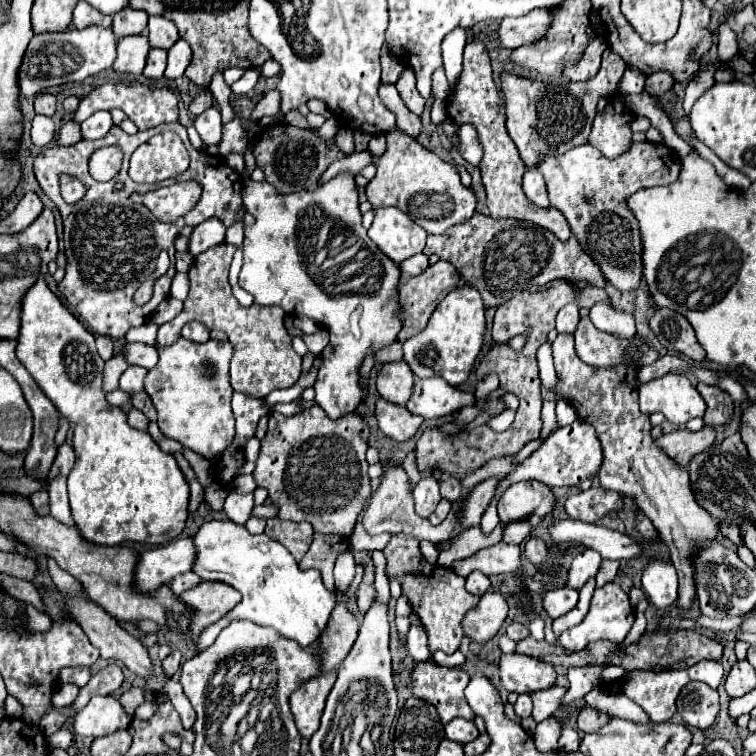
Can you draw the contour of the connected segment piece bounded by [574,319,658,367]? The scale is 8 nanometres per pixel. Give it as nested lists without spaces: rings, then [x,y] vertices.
[[[580,319],[580,325],[574,333],[576,339],[576,353],[578,357],[588,363],[588,365],[598,365],[598,367],[616,367],[626,359],[628,349],[636,347],[640,355],[636,357],[636,365],[648,365],[658,359],[658,353],[652,351],[646,343],[640,339],[618,339],[612,333],[600,331],[592,327],[590,319]]]

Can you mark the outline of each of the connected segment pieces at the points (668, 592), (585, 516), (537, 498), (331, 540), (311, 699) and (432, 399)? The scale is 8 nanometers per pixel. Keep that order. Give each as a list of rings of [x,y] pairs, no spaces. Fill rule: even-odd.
[[[652,559],[642,575],[642,587],[656,609],[666,609],[678,599],[678,577],[672,563]]]
[[[592,485],[586,491],[578,491],[576,495],[566,499],[566,513],[572,519],[594,523],[596,519],[604,517],[612,509],[622,507],[622,497],[614,491],[606,491],[598,485]]]
[[[522,481],[510,485],[500,503],[498,503],[498,515],[500,521],[520,521],[530,515],[546,517],[554,511],[554,493],[550,487],[538,481]]]
[[[314,535],[314,543],[310,545],[308,553],[304,555],[304,559],[298,563],[302,569],[318,569],[322,573],[324,585],[328,589],[334,589],[334,577],[332,577],[332,569],[334,569],[334,561],[336,557],[348,549],[348,539],[344,545],[344,539],[340,535]]]
[[[334,671],[326,675],[316,675],[310,681],[302,683],[290,695],[290,707],[292,707],[292,713],[296,717],[296,727],[302,737],[310,739],[310,735],[318,731],[326,695],[330,693],[330,687],[334,687],[334,679],[336,679]]]
[[[430,377],[416,379],[414,393],[406,403],[406,409],[414,415],[422,415],[424,419],[438,419],[454,415],[466,405],[474,405],[474,395],[471,392],[460,391],[444,379]]]

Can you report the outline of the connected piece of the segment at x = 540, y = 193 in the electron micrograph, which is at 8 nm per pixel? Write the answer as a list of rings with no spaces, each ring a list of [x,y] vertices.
[[[528,169],[522,179],[524,195],[538,207],[550,207],[548,195],[546,195],[546,183],[542,179],[542,173],[538,169]]]

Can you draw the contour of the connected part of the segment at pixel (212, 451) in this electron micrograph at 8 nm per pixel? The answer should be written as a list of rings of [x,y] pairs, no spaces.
[[[180,337],[170,347],[158,347],[158,353],[160,361],[148,371],[144,387],[158,411],[160,431],[206,459],[222,453],[234,439],[234,413],[230,405],[234,389],[228,377],[232,345],[216,339],[194,343]]]

